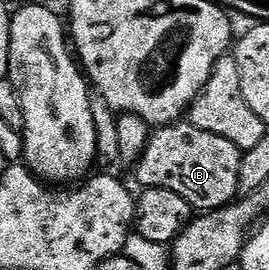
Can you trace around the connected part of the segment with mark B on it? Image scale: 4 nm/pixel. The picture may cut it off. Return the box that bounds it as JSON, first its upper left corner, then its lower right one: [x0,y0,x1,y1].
[136,122,244,214]

